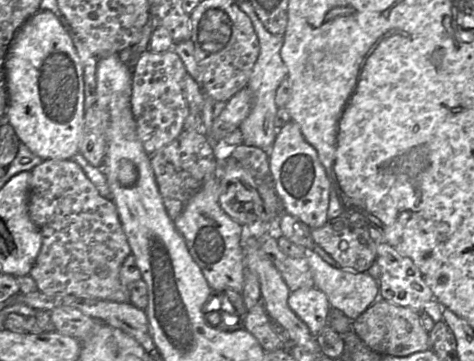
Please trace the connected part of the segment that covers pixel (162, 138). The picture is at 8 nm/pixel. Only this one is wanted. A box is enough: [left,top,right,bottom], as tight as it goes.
[131,49,190,155]

